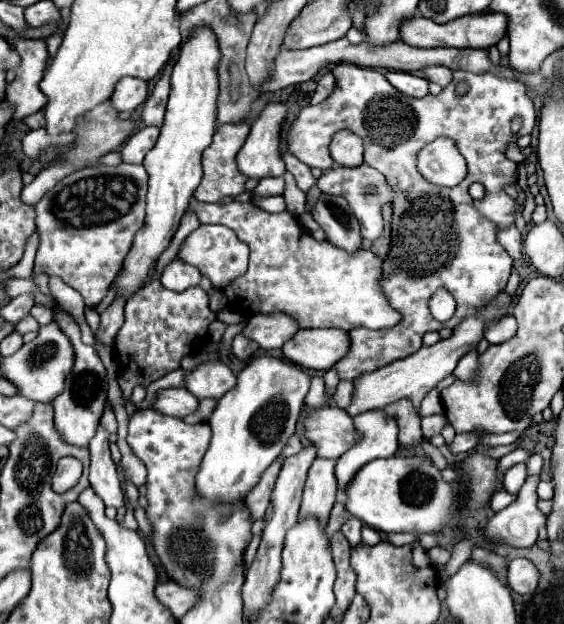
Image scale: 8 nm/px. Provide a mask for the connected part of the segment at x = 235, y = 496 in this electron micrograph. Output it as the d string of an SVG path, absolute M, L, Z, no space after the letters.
M272 355L250 357L246 367L238 373L236 385L220 397L208 419L212 439L196 475L198 495L220 501L244 499L294 433L308 389L310 375L298 369L296 363Z

